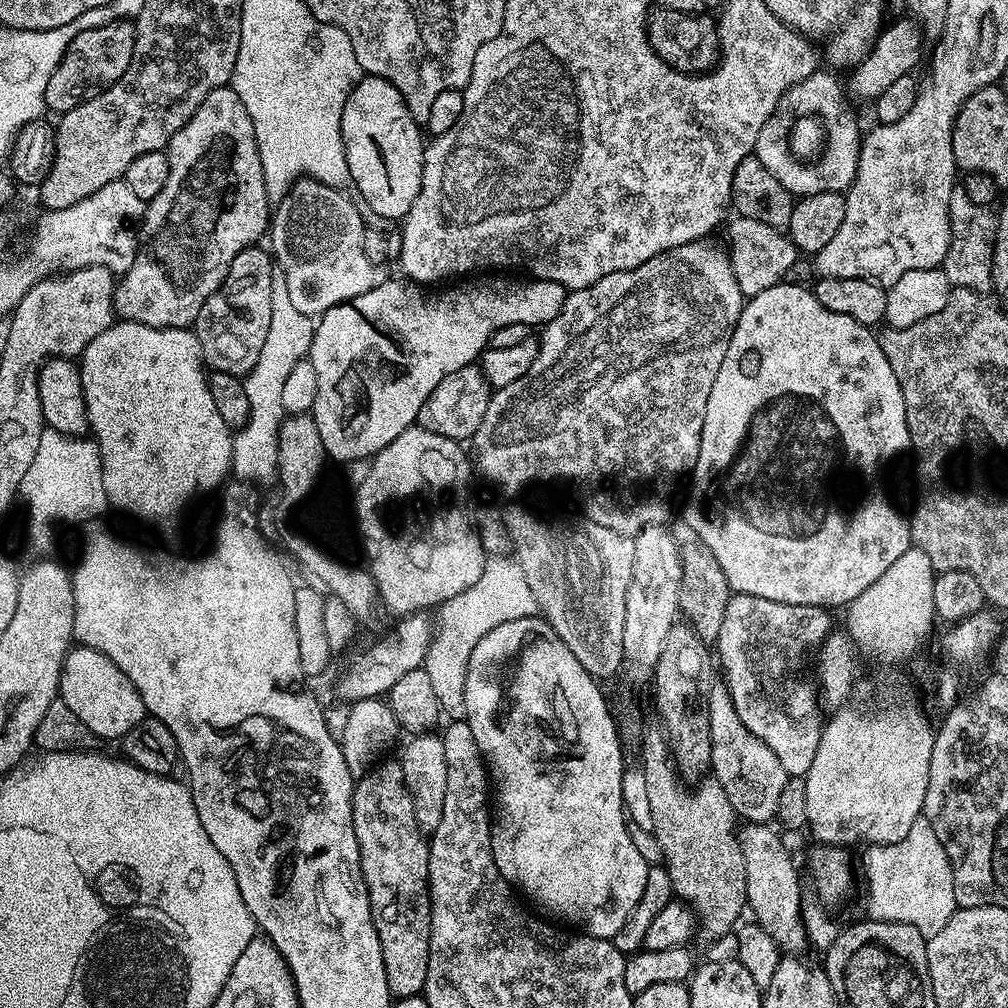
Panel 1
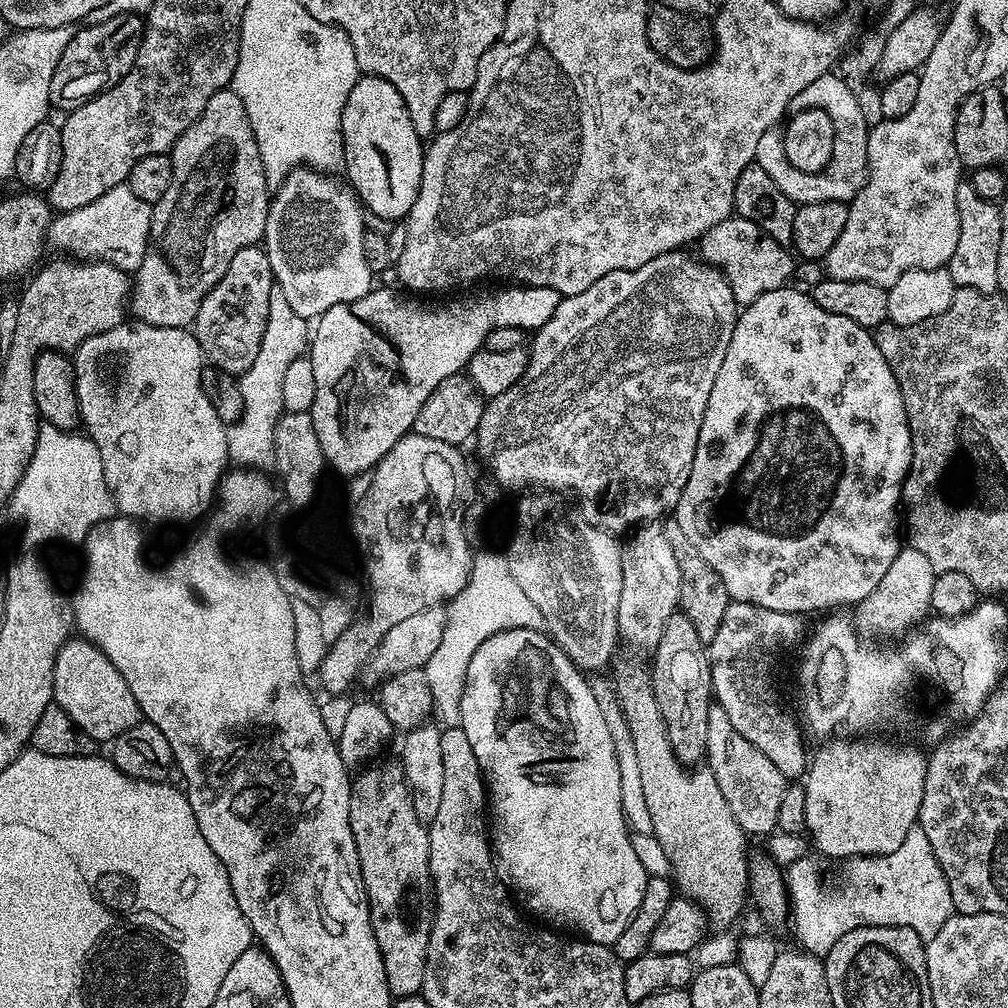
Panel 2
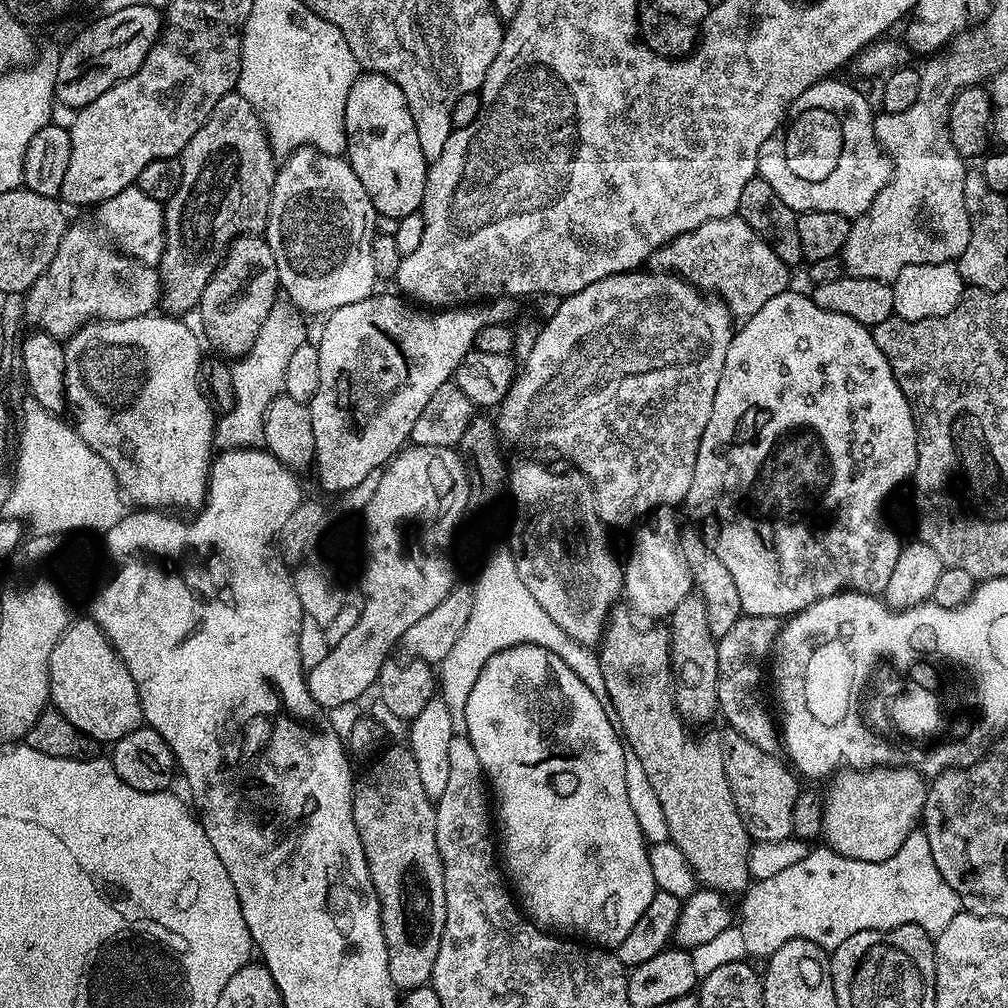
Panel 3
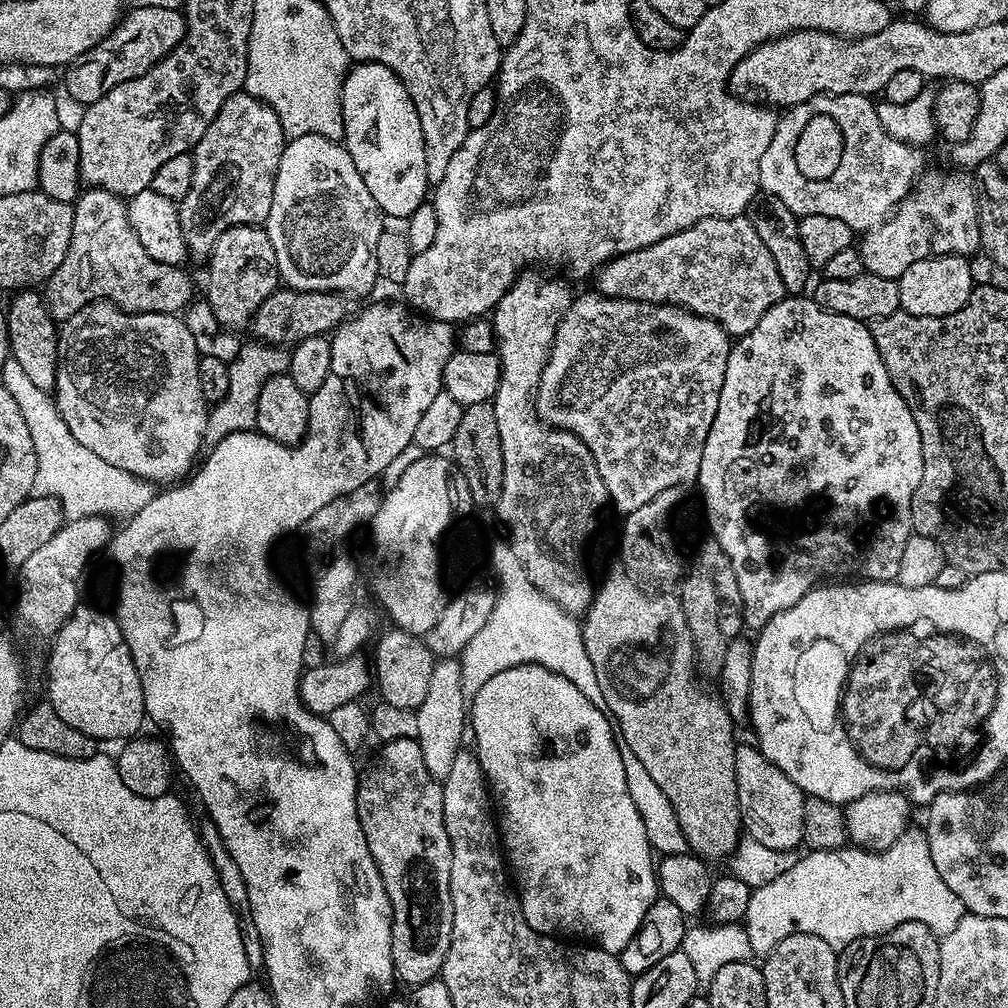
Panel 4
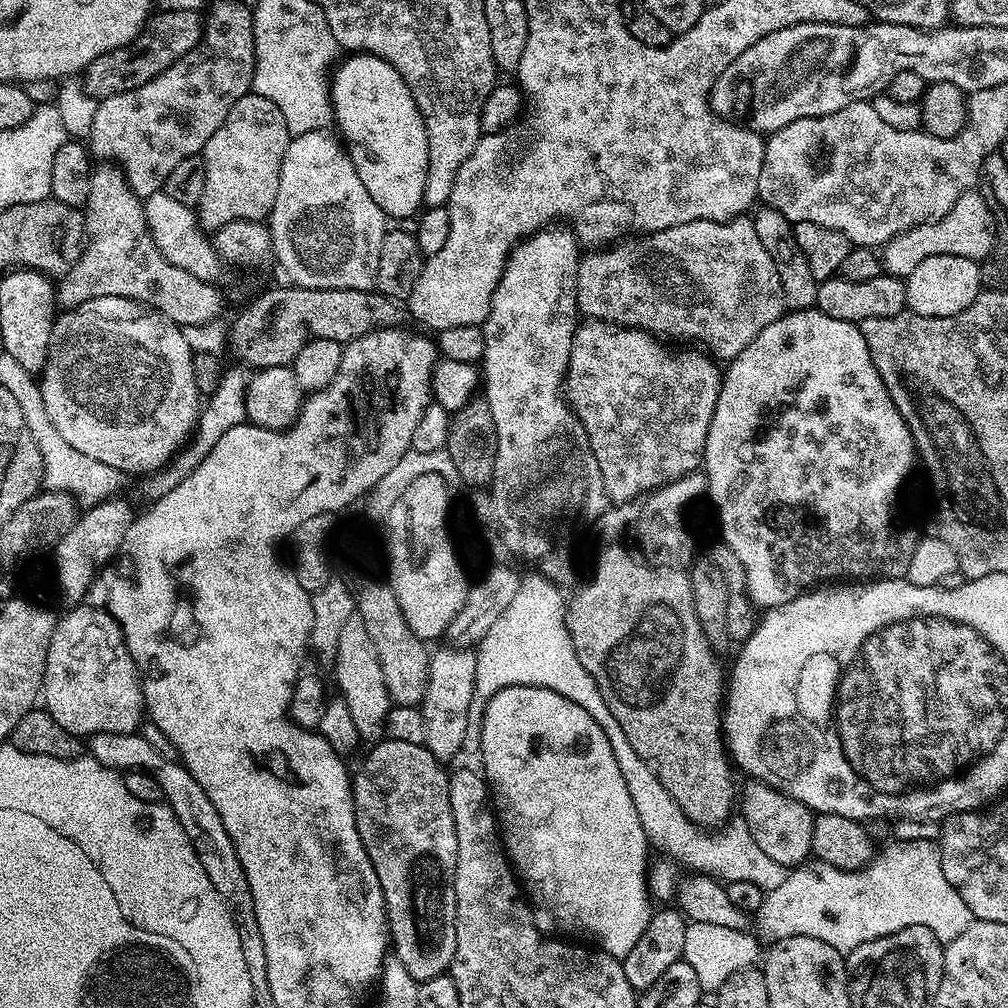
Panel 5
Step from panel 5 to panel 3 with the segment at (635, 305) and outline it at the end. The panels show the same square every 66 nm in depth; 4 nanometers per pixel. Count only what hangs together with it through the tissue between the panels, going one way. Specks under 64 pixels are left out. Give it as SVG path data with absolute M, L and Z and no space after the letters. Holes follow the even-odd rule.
M739 215L711 220L698 226L692 232L674 238L665 248L659 248L654 253L651 263L659 271L671 272L705 293L715 294L724 301L728 311L736 318L753 316L766 302L770 302L770 298L787 292L790 288L790 284L788 284L789 265L784 264L782 258L778 258L778 254L774 254L772 247L746 221L741 220Z

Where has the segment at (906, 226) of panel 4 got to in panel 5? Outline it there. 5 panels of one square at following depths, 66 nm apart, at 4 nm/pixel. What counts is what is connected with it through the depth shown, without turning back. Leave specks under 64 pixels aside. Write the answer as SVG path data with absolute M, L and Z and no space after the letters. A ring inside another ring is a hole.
M979 191L964 192L956 205L942 219L927 224L919 224L909 232L889 240L882 248L883 271L889 276L906 278L918 266L918 262L926 262L931 256L950 254L970 258L977 262L987 260L996 243L996 229L992 212L988 209L988 201Z

